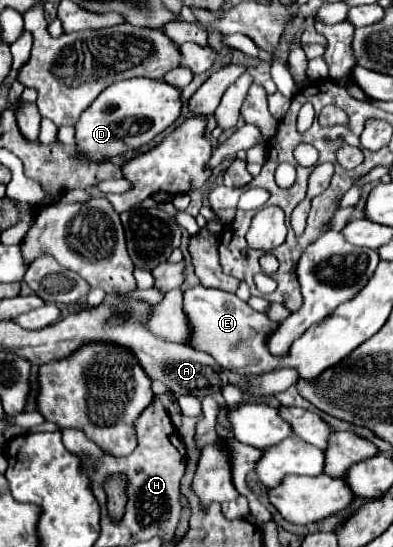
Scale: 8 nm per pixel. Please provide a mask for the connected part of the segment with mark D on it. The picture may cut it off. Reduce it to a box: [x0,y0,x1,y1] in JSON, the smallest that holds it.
[76,77,182,159]

